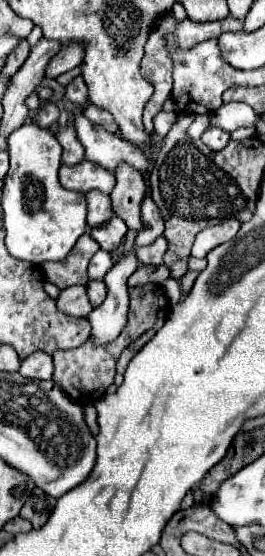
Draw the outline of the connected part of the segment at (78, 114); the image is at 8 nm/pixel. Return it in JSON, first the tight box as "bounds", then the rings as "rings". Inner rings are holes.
{"bounds":[74,110,148,172],"rings":[[[82,110],[74,112],[74,126],[78,132],[78,140],[84,144],[86,160],[100,164],[106,170],[116,170],[120,162],[128,162],[140,172],[148,170],[148,160],[136,144],[120,138],[118,134],[106,132],[98,124],[92,124],[82,114]]]}

